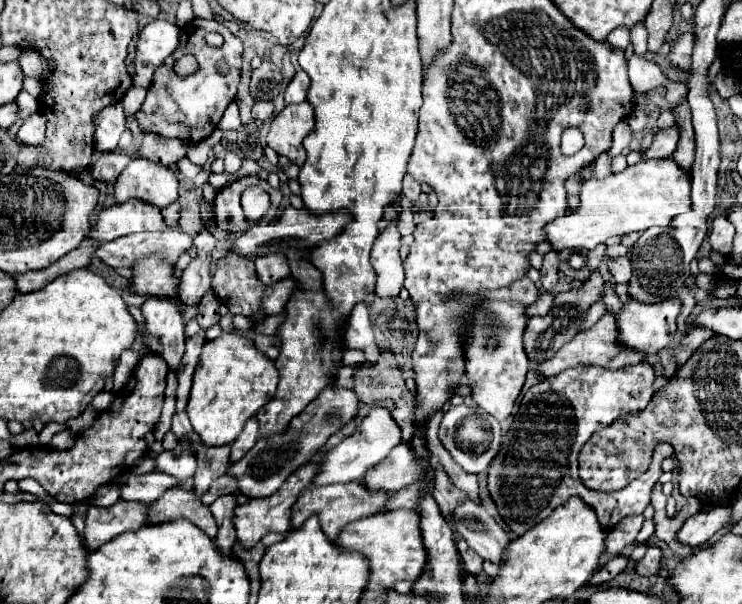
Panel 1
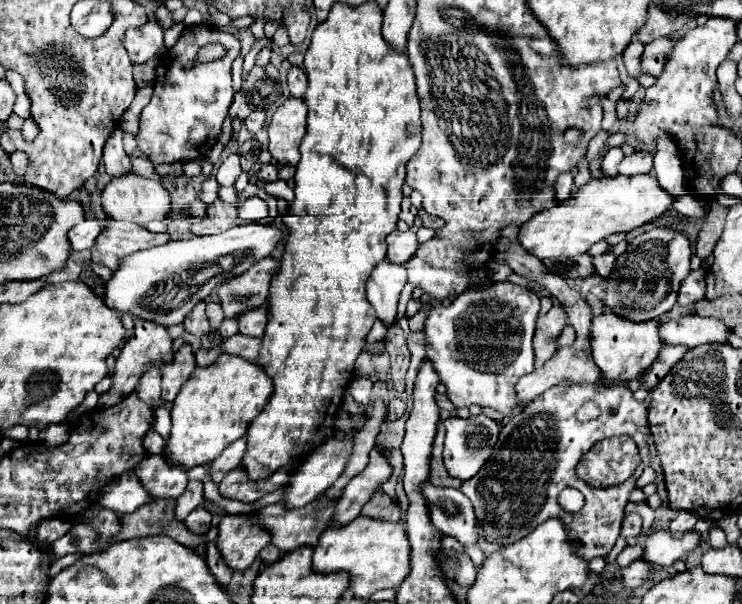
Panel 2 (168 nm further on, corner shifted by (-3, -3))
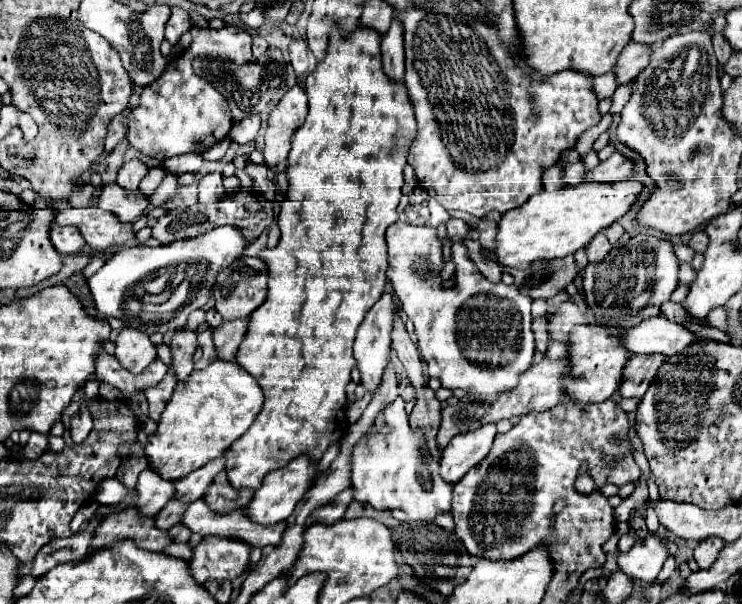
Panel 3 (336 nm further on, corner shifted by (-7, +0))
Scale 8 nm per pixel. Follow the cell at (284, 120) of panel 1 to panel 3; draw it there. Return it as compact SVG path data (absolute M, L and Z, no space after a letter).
M293 86L273 108L265 130L265 160L275 166L285 160L291 148L291 136L307 118L307 94L301 86Z

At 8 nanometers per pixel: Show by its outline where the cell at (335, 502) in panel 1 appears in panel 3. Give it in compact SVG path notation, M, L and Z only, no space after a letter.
M195 500L185 510L181 524L191 532L201 536L221 536L221 538L237 538L249 546L269 546L279 544L285 532L285 522L263 526L247 520L243 510L235 510L229 514L215 514L207 508L203 500Z

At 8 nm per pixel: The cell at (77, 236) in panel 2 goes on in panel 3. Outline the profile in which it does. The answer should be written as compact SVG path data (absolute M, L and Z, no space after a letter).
M55 226L49 232L51 244L59 254L77 254L85 242L83 236L79 236L77 228L67 228L67 226Z

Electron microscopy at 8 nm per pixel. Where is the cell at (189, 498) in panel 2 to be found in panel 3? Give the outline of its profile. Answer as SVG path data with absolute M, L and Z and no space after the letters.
M171 500L157 516L155 516L155 526L159 530L169 530L179 522L179 516L183 516L183 508L187 504L179 502L179 500Z

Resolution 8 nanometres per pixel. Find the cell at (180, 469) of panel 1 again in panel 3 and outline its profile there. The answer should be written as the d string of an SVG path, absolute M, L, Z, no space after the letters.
M151 468L141 472L135 490L139 492L135 508L145 518L147 516L155 516L173 498L173 492L175 492L173 490L173 482L163 480Z

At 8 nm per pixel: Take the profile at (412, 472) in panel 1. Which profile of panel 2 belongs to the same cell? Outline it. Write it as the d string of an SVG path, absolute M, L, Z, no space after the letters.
M375 447L369 453L367 467L359 475L355 475L343 489L343 503L339 503L339 523L345 525L359 517L363 505L391 479L391 473L393 467L389 459Z

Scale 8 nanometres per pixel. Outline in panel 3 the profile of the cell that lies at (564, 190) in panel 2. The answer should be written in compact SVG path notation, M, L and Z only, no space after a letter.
M555 164L555 166L551 166L551 168L547 168L543 172L543 188L545 190L555 190L555 188L561 188L563 186L561 170L563 170L563 166L561 164Z

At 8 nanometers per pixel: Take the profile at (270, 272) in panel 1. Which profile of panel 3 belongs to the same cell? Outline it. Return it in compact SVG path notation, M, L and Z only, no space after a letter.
M241 256L237 258L227 270L219 272L217 282L213 286L213 298L215 298L215 310L223 316L223 320L237 320L247 318L255 308L263 304L267 298L267 266L253 256Z

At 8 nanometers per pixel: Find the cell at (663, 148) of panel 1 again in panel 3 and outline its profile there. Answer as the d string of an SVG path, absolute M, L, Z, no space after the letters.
M613 152L605 162L595 166L593 170L587 170L583 174L583 180L589 182L619 182L619 180L629 180L633 174L633 162L621 156L619 152Z

